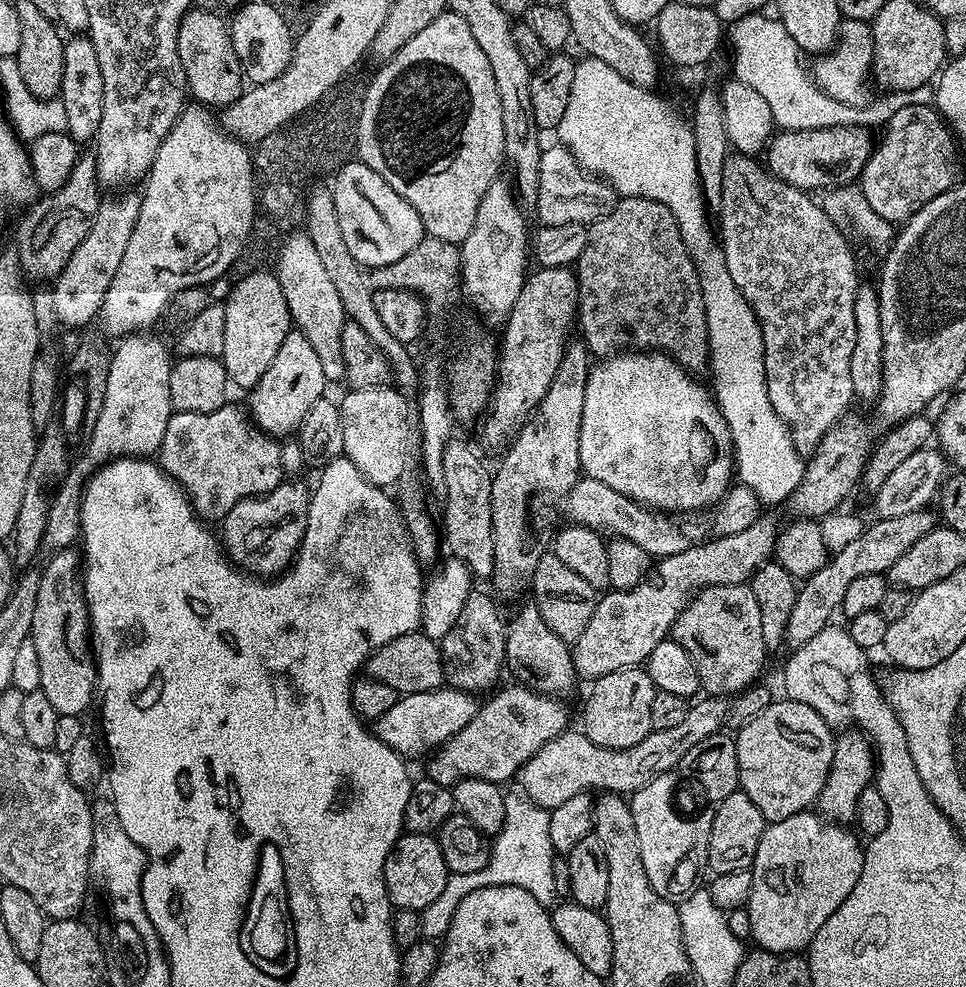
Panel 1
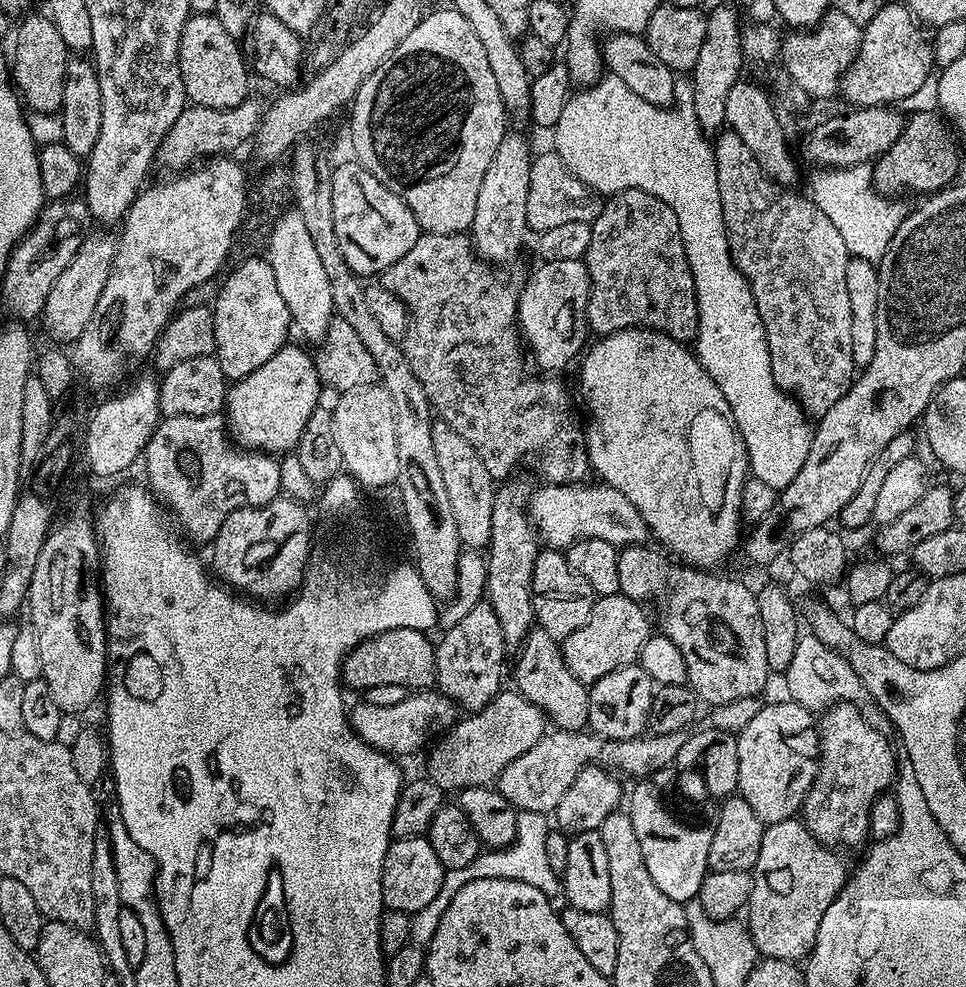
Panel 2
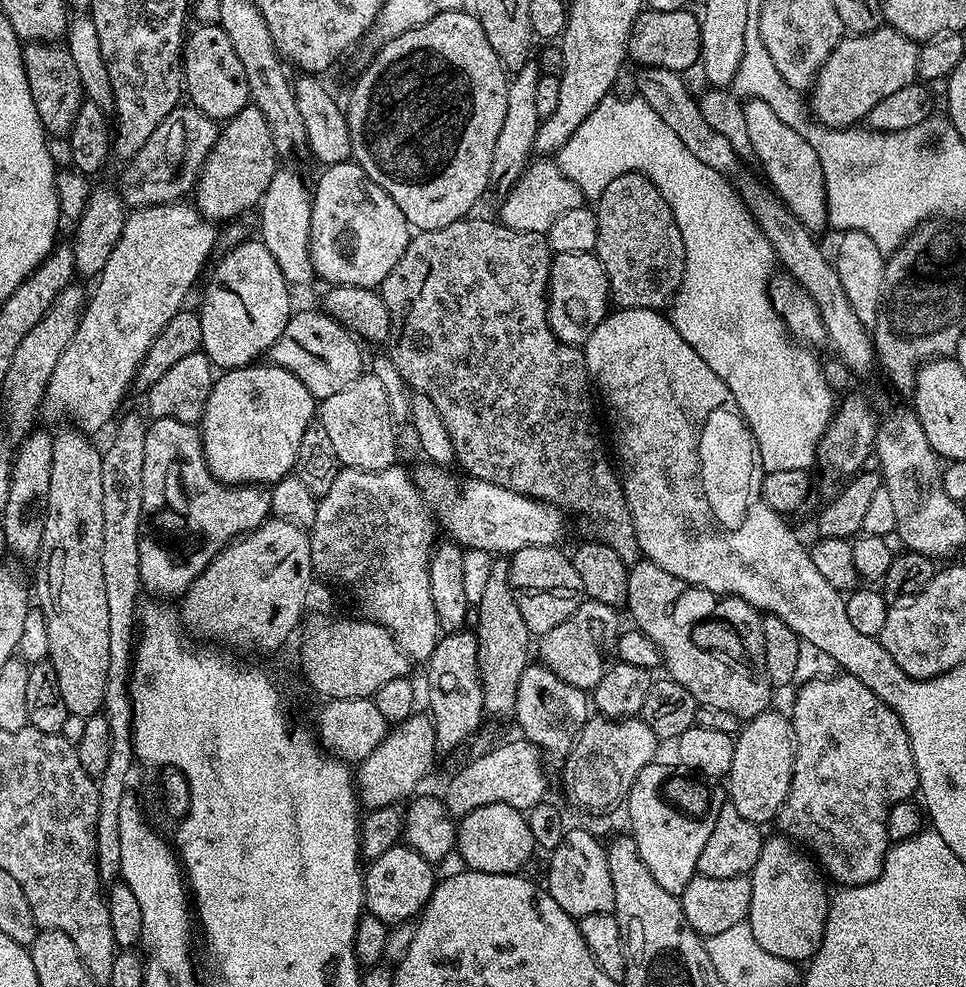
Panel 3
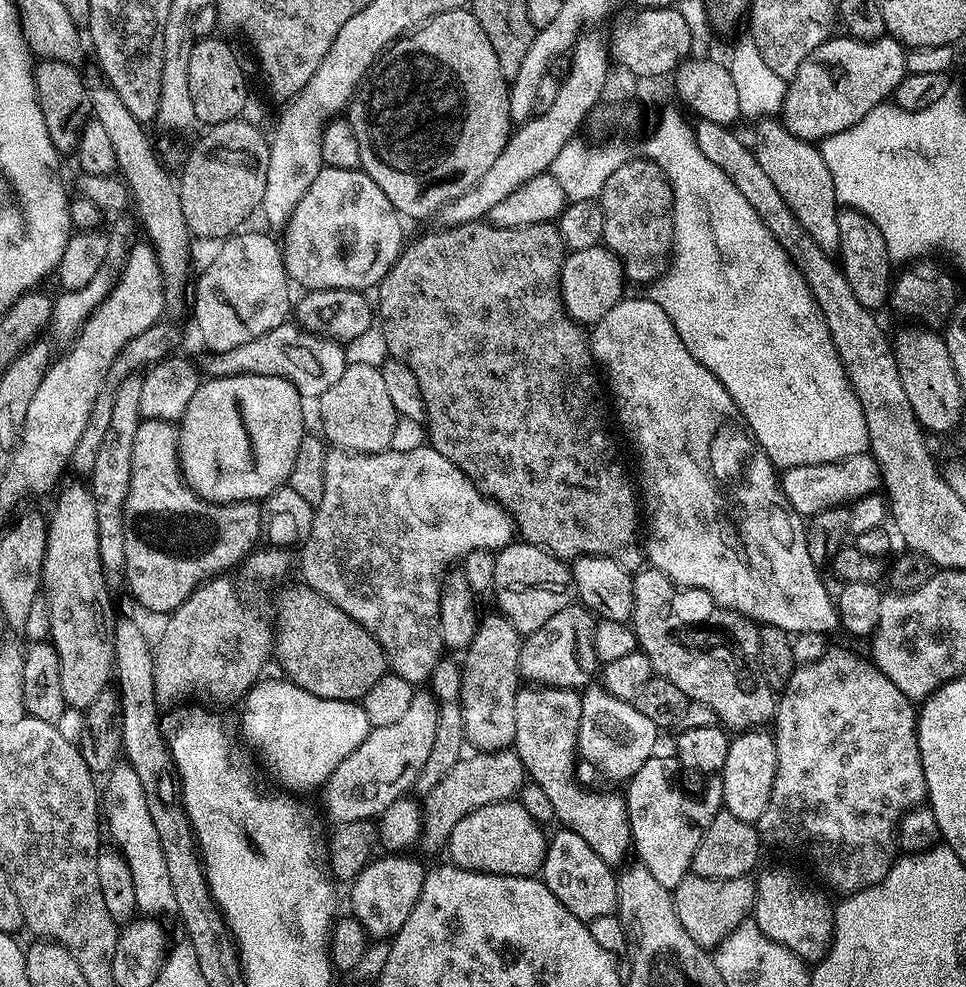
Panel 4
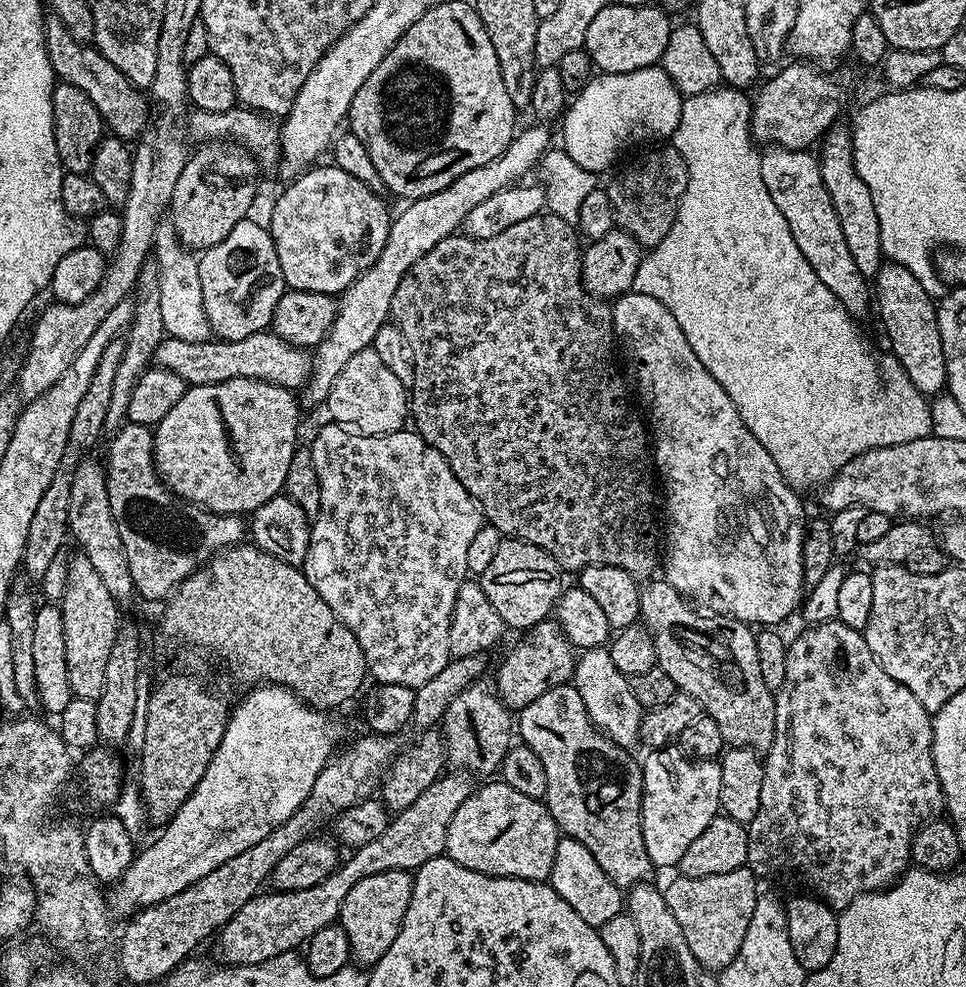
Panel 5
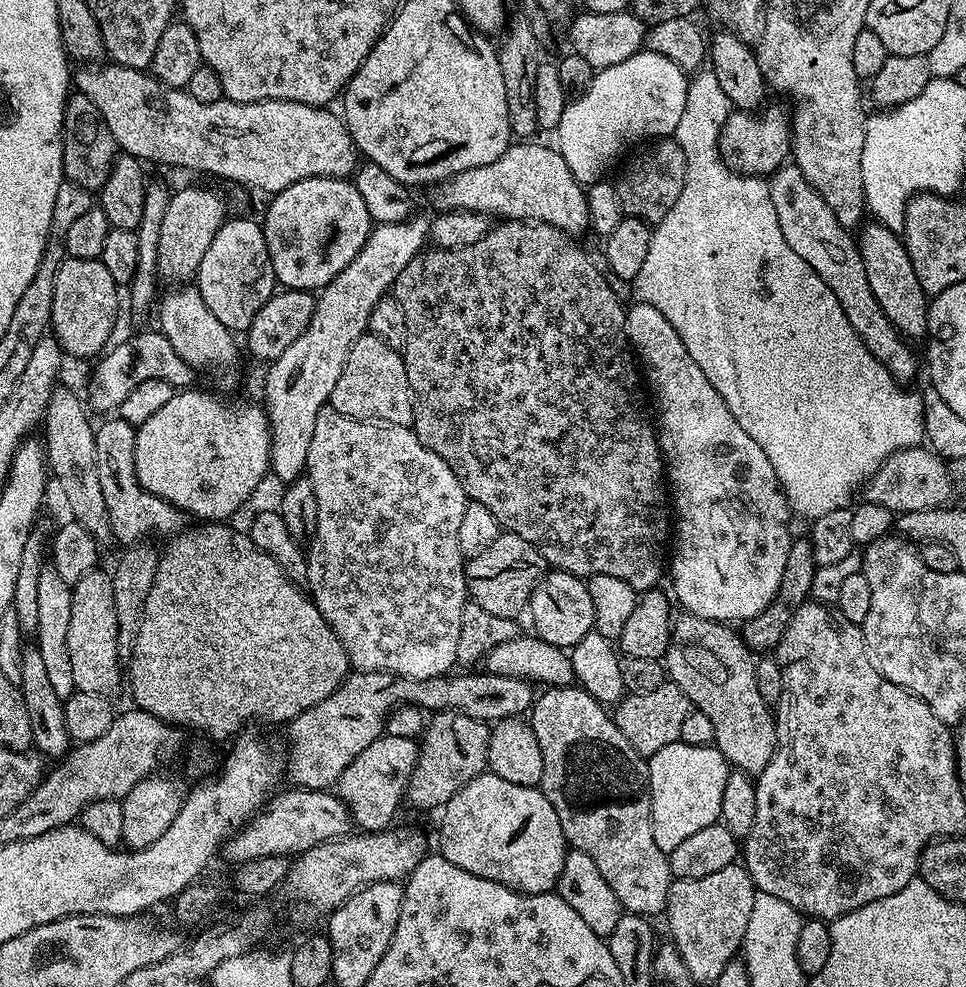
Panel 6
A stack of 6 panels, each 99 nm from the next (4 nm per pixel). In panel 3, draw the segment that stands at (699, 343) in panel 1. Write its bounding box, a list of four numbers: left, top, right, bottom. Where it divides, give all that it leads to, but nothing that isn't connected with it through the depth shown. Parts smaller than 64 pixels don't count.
[594,172,686,309]

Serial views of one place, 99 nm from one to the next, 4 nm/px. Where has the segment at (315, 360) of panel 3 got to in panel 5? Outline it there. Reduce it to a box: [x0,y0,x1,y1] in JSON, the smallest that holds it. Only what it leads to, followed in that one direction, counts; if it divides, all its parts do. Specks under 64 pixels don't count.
[155,330,312,390]

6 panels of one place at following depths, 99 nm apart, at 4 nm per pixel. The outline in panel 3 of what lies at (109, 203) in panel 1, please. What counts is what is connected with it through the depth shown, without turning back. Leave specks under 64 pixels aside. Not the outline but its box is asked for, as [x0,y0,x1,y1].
[2,282,86,438]

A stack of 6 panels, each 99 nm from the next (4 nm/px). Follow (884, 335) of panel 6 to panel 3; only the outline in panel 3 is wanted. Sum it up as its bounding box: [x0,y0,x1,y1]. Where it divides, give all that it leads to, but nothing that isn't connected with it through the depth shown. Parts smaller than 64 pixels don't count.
[742,100,829,234]

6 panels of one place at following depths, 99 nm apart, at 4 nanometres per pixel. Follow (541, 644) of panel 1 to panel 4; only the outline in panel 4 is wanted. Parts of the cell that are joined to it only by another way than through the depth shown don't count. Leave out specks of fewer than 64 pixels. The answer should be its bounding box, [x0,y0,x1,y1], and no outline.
[514,686,633,866]

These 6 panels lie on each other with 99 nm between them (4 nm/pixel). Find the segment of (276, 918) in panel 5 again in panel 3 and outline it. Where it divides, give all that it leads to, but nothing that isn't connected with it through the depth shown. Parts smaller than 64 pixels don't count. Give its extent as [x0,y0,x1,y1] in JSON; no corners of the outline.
[442,738,548,818]

